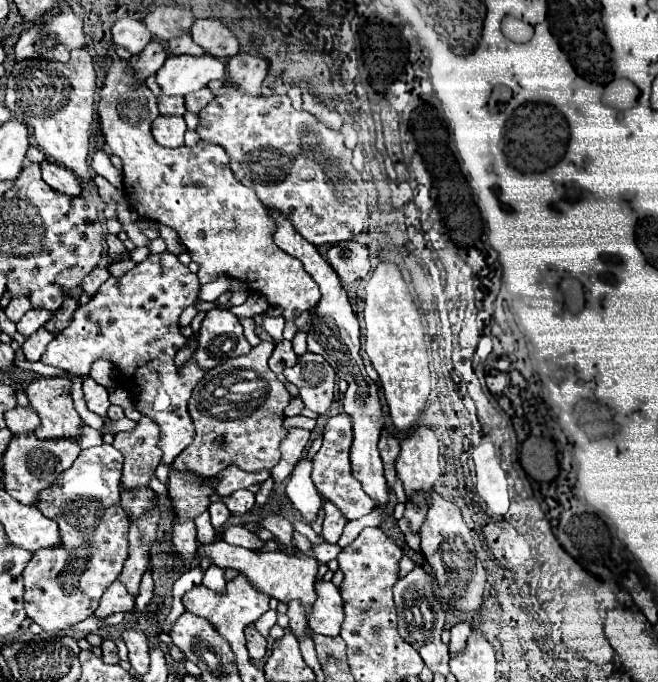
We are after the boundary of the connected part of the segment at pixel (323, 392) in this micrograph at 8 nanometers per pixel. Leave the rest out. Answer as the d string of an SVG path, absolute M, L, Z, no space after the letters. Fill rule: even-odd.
M301 355L297 365L285 369L283 375L289 383L297 385L299 397L307 409L323 415L331 407L335 391L335 369L321 355Z

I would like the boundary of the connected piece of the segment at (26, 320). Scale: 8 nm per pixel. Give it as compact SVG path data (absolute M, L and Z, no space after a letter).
M31 309L31 311L27 311L23 317L21 317L21 321L17 323L17 331L19 333L23 333L23 335L33 335L37 329L41 329L47 321L49 321L49 313L45 311L45 309Z

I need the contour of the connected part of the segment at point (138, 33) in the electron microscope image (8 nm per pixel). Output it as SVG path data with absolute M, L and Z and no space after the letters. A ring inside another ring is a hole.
M121 17L113 25L113 43L117 47L129 49L133 55L141 53L145 45L153 39L153 35L147 31L147 27L131 17Z

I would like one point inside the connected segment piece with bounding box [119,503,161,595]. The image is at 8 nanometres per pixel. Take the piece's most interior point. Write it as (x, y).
(143, 531)

